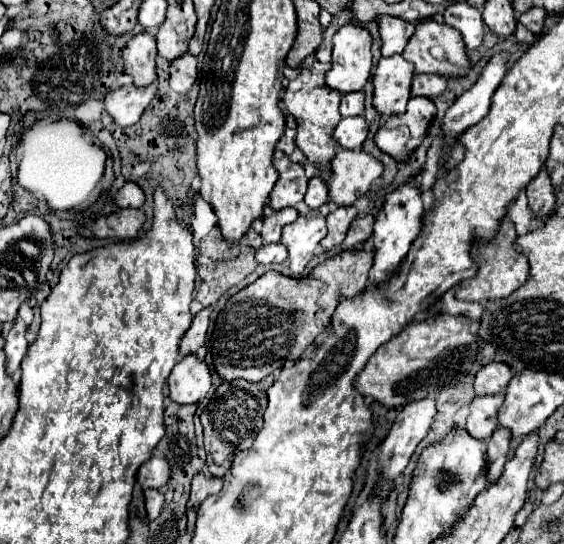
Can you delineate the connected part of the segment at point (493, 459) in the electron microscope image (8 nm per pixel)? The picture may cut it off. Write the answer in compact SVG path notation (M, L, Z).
M496 429L488 441L488 471L486 477L488 481L498 481L498 477L504 471L504 463L508 461L512 449L512 435L508 433L508 429Z

